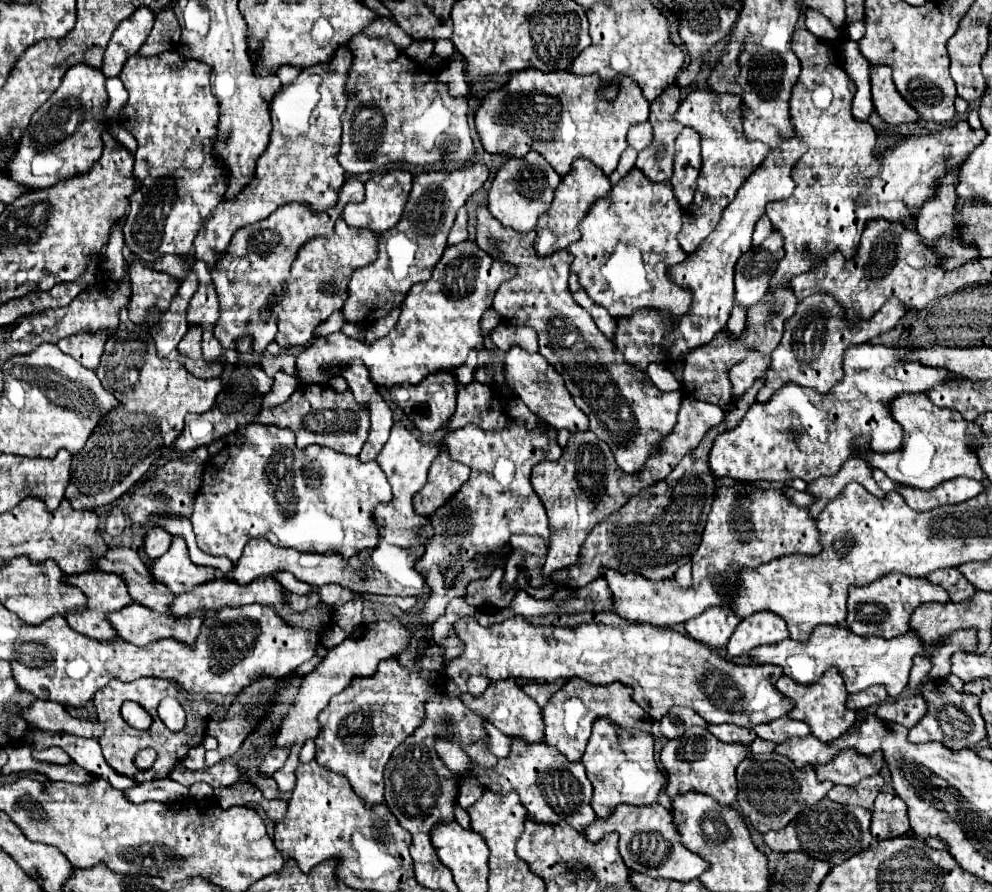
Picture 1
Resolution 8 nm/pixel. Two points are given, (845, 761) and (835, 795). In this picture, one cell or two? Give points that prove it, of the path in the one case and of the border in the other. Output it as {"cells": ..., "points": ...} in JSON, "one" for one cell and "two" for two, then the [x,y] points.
{"cells":"two","points":[[835,785],[844,785],[847,787],[855,786],[856,784],[859,784],[863,779],[866,779],[868,776],[878,775],[880,773]]}

